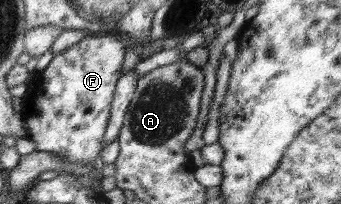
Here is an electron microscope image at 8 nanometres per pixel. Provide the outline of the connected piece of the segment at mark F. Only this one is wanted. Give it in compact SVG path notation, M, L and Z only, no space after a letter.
M116 35L86 36L64 52L54 55L48 66L37 72L35 78L28 83L29 87L22 98L24 101L20 109L20 114L26 122L28 138L36 142L36 151L51 152L79 165L93 164L102 150L110 103L122 72L122 62L124 62L127 46L128 44L116 38Z

